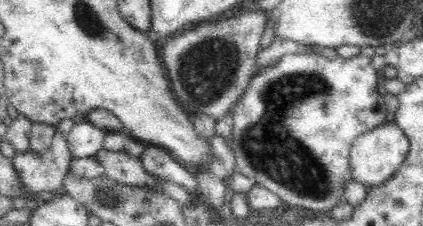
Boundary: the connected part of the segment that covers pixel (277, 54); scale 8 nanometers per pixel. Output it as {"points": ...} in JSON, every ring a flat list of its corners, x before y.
{"points":[[276,35,271,44,264,49,260,49,257,52,257,57,255,60,255,68,260,70,264,66,272,66,276,64,284,54,306,54,306,52,315,52,316,54,321,54,326,58,336,58,338,53,336,53,335,48,322,48,316,45,302,45,298,42,289,41,282,39,282,37]]}

